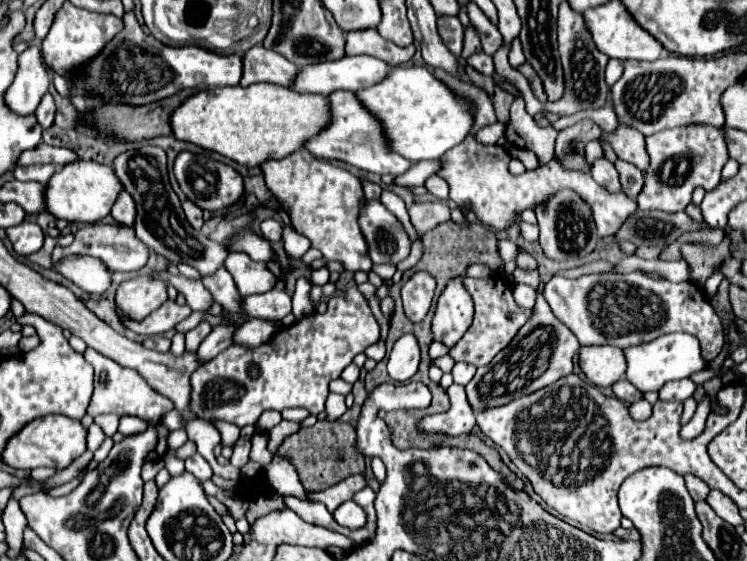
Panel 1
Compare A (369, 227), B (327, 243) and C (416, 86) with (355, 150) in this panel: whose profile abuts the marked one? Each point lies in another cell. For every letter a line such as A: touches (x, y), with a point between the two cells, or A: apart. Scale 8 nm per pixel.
A: apart
B: touches (315, 156)
C: touches (382, 129)

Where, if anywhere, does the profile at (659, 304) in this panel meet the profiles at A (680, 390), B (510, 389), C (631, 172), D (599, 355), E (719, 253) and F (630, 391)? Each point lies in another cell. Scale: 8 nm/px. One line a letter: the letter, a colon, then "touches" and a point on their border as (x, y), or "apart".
A: apart
B: touches (560, 320)
C: apart
D: touches (603, 345)
E: touches (696, 283)
F: apart

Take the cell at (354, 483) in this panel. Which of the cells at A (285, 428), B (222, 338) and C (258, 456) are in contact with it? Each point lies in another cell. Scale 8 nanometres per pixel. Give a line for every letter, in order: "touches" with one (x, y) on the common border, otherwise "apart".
A: apart
B: apart
C: apart

